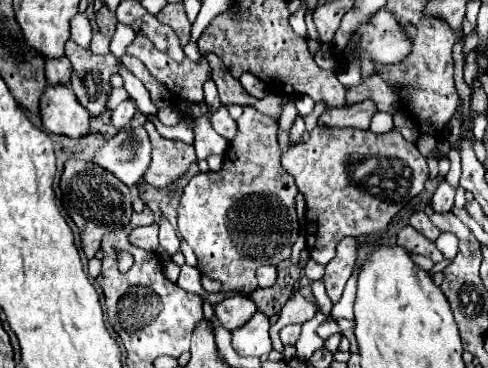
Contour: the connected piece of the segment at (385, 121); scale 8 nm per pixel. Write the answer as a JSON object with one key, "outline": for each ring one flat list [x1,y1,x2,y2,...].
{"outline":[[374,113,372,121,370,121,370,131,372,133,386,133,386,131,392,131,394,129,394,121,392,121,392,115,390,113]]}

